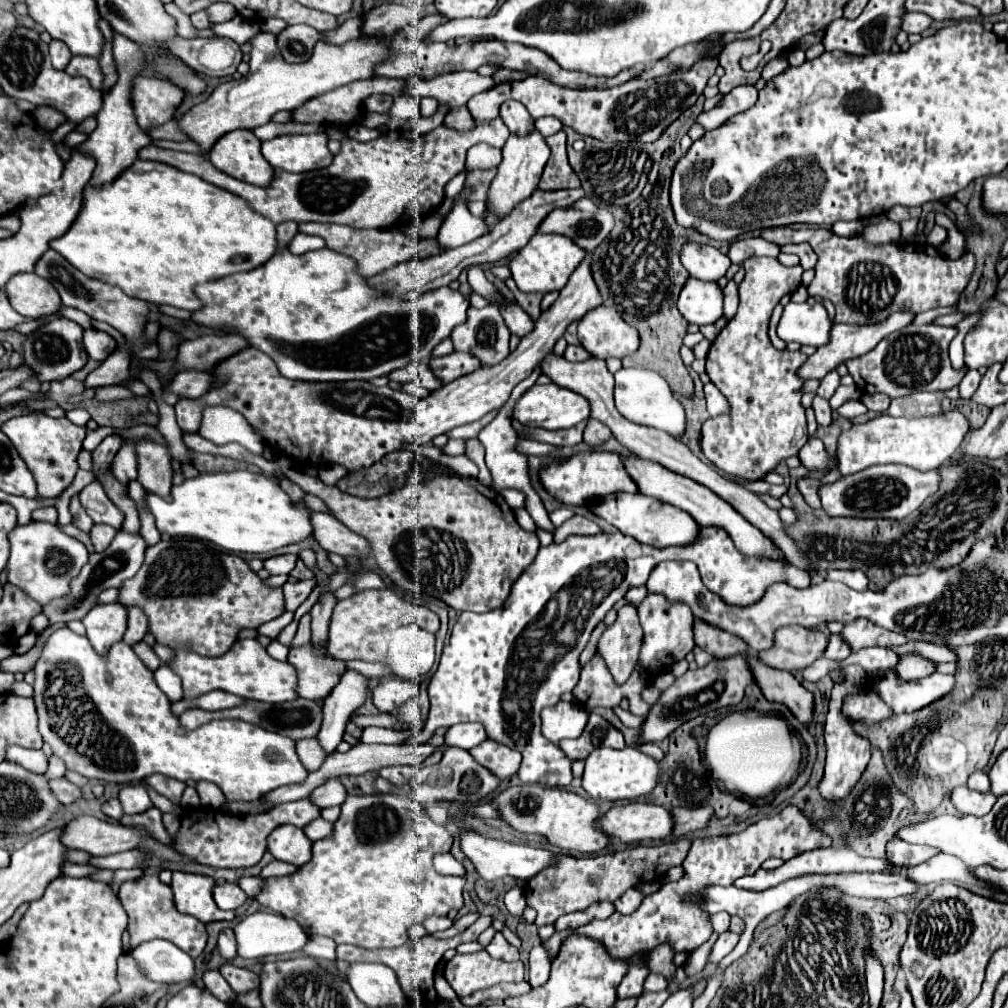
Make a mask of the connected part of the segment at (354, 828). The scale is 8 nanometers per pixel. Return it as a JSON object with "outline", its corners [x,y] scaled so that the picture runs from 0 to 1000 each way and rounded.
{"outline":[[[404,787],[346,789],[338,799],[338,811],[332,816],[330,830],[311,835],[309,854],[297,860],[295,866],[265,872],[265,880],[255,888],[255,894],[299,916],[305,928],[322,928],[332,936],[348,936],[360,941],[402,938],[406,934],[404,924],[412,914],[420,914],[426,908],[443,908],[447,902],[459,900],[457,886],[461,872],[436,868],[428,860],[430,848],[434,844],[445,844],[447,838],[449,828],[443,820],[434,818],[422,803],[418,805],[418,797]]]}

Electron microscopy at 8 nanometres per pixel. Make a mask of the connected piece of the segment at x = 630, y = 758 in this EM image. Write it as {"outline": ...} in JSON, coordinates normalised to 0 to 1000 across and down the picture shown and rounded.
{"outline":[[[620,741],[616,745],[608,743],[592,743],[580,753],[580,767],[578,767],[578,783],[590,793],[598,795],[628,795],[632,791],[638,791],[646,787],[652,779],[654,771],[654,757],[636,747],[634,741]]]}

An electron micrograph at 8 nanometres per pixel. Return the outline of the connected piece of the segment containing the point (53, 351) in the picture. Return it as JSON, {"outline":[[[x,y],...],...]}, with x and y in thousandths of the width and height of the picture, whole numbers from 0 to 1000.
{"outline":[[[57,314],[49,320],[45,320],[37,330],[29,330],[23,340],[23,358],[25,362],[35,370],[35,376],[39,380],[51,380],[61,378],[74,368],[82,366],[88,352],[82,346],[82,324],[74,318],[68,318],[64,314]]]}

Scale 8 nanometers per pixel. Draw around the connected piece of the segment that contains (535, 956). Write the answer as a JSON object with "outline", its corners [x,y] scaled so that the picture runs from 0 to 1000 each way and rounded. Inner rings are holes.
{"outline":[[[537,938],[527,941],[527,949],[525,949],[525,977],[527,979],[537,979],[543,975],[545,971],[545,949],[541,947],[541,941]]]}

